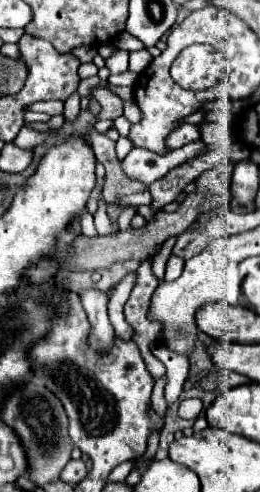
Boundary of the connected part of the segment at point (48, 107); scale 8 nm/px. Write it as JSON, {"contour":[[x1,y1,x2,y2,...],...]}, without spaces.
{"contour":[[35,102,25,106,29,112,45,112,45,114,61,114,63,112,63,102]]}

